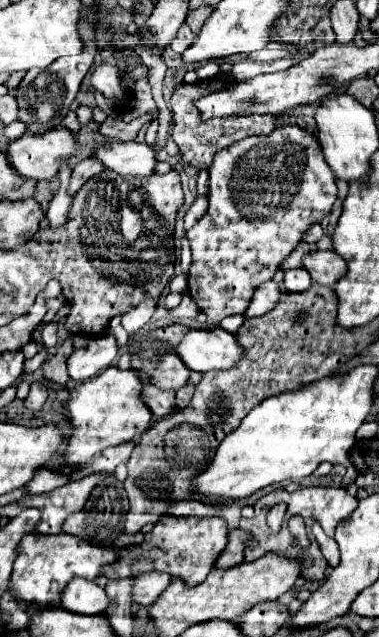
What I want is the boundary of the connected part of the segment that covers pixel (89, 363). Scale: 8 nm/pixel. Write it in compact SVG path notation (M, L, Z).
M104 334L98 338L90 338L86 348L78 348L68 358L68 376L76 382L90 380L114 364L118 356L116 338L112 334Z

